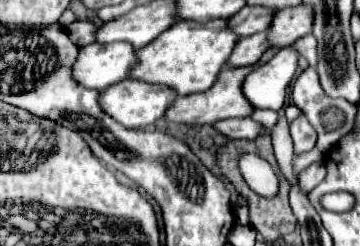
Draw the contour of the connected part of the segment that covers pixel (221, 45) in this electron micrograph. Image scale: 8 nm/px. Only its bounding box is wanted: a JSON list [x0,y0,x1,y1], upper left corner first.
[129,18,239,96]

